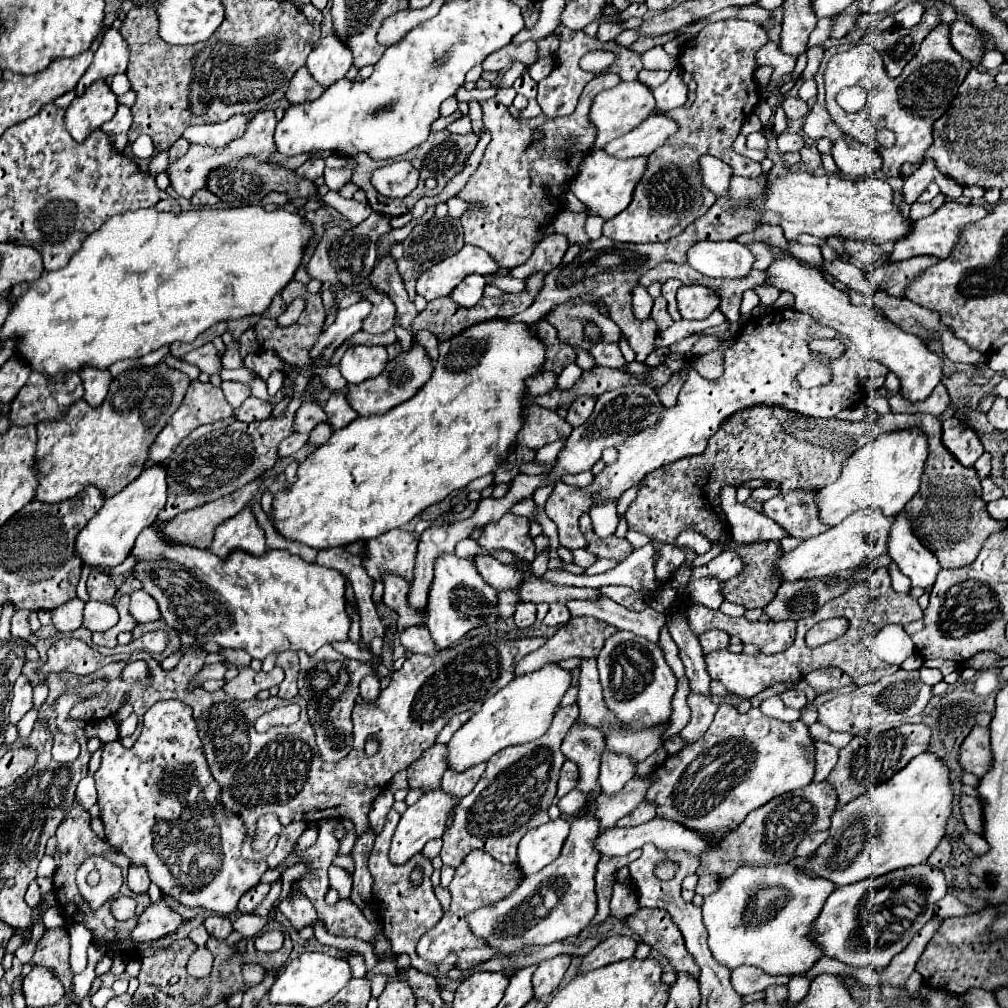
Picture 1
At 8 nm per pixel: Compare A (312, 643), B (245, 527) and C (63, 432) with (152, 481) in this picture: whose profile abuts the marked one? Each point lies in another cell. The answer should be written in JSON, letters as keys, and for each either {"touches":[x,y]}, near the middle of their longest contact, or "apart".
{"A":{"touches":[139,534]},"B":"apart","C":{"touches":[127,484]}}

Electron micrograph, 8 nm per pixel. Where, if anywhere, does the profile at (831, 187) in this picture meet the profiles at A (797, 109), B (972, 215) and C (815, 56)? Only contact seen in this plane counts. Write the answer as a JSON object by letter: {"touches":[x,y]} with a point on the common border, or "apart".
{"A":"apart","B":{"touches":[908,233]},"C":"apart"}

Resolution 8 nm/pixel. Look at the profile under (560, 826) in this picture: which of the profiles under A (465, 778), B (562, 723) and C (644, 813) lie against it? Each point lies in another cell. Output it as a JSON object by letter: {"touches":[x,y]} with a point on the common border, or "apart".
{"A":"apart","B":{"touches":[524,835]},"C":"apart"}

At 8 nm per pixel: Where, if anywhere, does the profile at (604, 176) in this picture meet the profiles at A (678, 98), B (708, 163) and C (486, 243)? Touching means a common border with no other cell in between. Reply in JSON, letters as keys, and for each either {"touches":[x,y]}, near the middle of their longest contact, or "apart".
{"A":"apart","B":"apart","C":{"touches":[580,168]}}

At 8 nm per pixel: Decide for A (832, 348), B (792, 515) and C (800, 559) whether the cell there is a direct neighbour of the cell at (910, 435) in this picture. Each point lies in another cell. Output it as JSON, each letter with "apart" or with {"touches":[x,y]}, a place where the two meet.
{"A":"apart","B":{"touches":[817,511]},"C":{"touches":[863,509]}}

